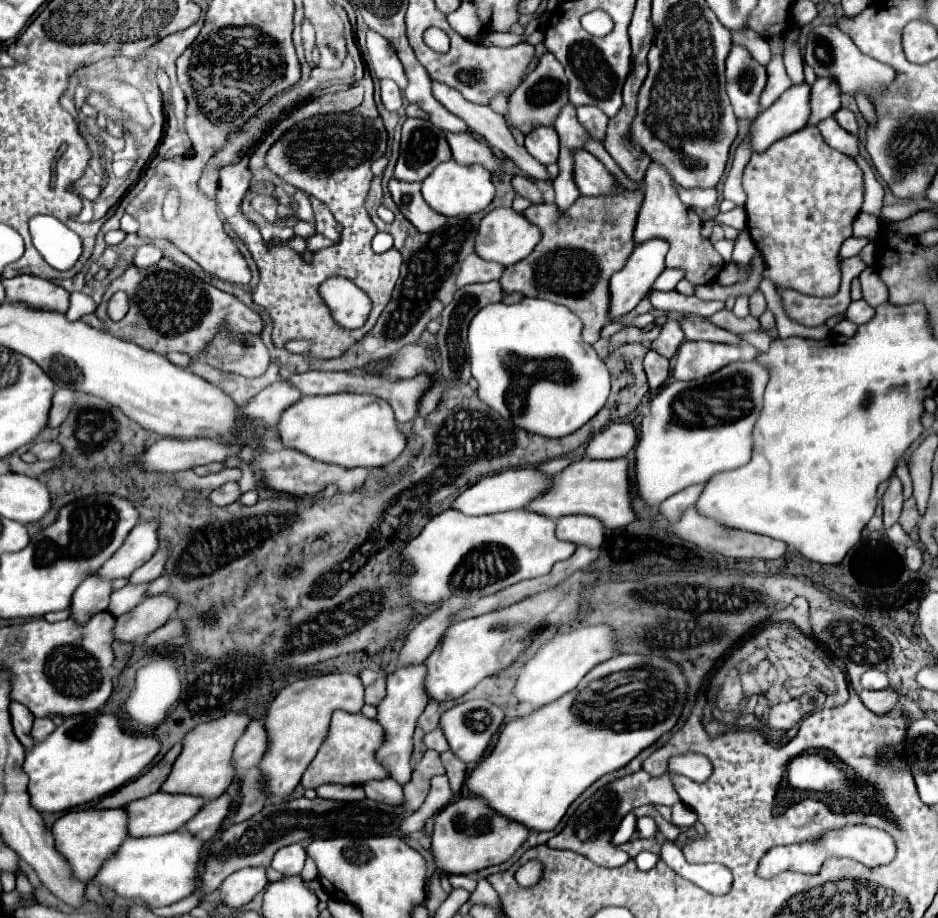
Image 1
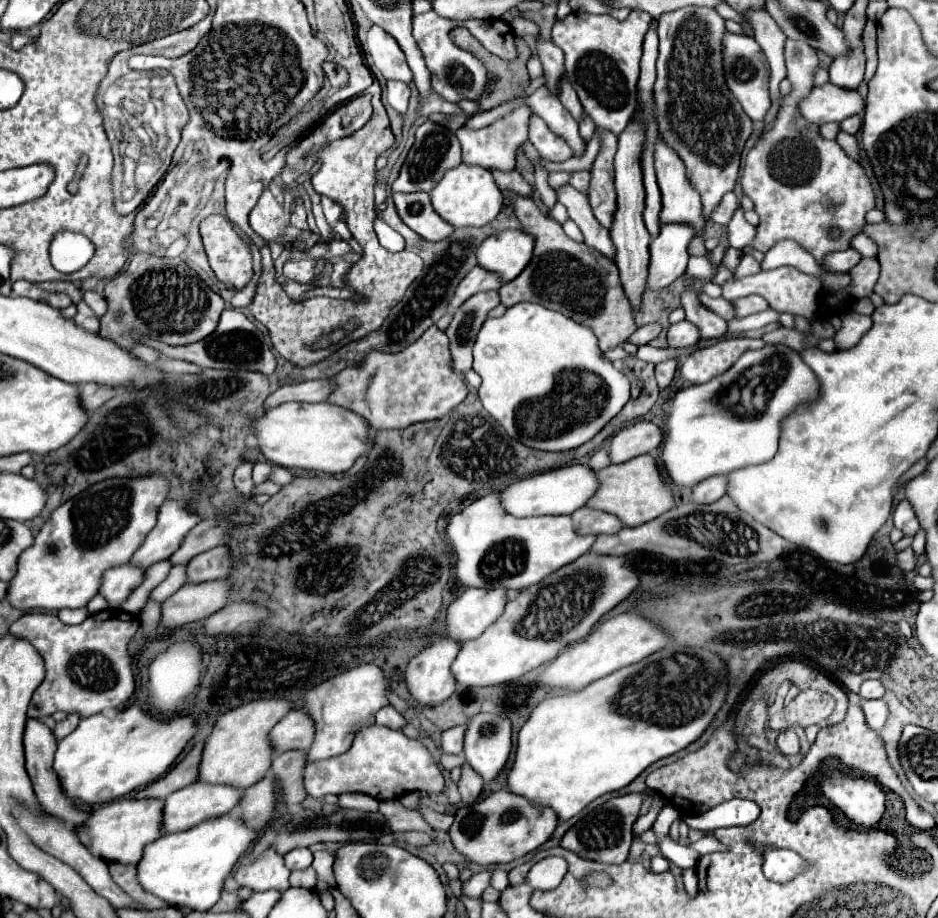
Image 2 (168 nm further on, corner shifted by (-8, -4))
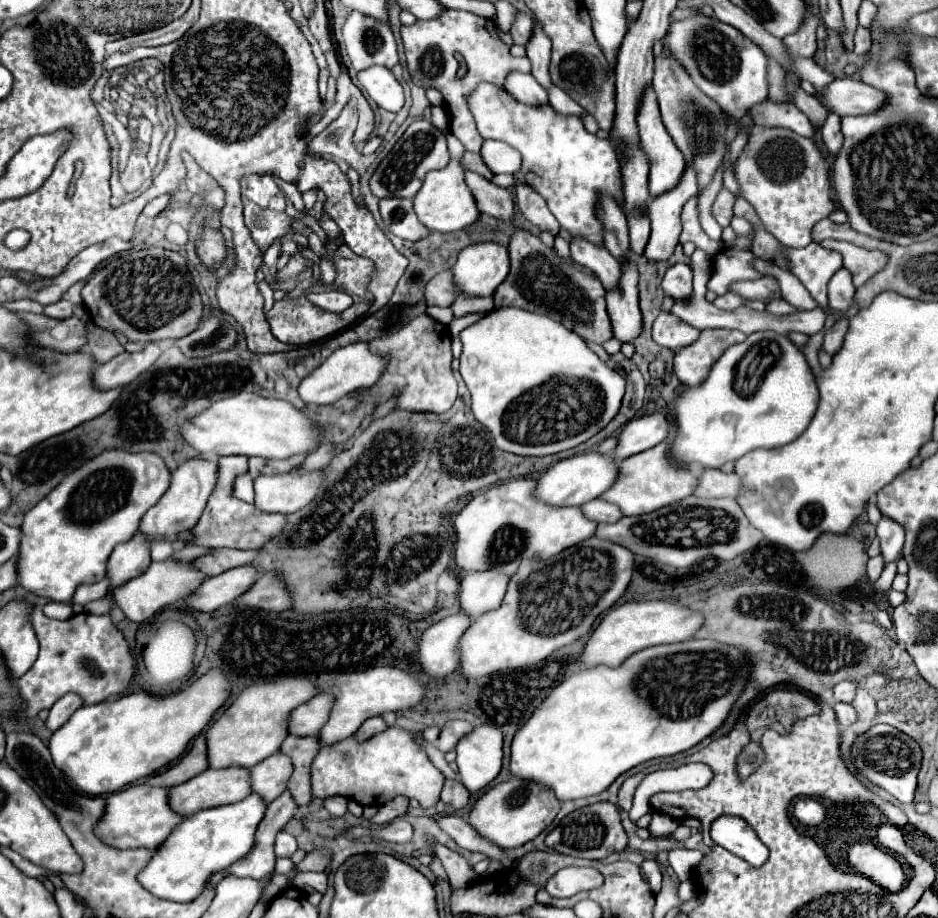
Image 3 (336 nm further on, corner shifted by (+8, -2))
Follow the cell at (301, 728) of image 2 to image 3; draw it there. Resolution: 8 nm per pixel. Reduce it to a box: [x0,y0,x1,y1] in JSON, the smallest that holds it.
[288,695,332,737]

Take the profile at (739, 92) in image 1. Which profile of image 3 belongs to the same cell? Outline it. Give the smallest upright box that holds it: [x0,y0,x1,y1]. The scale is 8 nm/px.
[668,15,768,119]

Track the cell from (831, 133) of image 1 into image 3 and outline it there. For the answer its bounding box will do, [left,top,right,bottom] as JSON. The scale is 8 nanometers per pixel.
[750,101,816,137]

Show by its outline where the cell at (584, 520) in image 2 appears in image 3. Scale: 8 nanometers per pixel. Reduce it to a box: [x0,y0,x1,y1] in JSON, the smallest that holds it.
[580,499,622,523]

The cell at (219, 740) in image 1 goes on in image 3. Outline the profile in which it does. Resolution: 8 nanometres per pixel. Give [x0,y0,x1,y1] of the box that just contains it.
[206,677,318,769]

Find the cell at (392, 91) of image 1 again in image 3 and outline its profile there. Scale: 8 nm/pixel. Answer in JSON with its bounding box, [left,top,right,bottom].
[358,67,404,113]

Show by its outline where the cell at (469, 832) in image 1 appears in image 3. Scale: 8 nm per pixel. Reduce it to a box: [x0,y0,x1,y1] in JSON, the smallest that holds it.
[466,779,560,849]

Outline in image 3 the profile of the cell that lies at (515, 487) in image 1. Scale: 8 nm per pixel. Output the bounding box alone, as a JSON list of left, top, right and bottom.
[532,453,616,507]

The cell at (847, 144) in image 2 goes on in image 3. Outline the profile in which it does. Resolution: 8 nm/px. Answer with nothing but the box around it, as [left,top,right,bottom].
[794,89,828,129]

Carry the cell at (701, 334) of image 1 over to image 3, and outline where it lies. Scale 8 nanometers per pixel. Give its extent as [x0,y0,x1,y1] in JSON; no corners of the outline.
[662,263,692,301]

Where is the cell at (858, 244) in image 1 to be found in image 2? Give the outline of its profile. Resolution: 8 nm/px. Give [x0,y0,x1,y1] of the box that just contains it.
[822,249,862,273]

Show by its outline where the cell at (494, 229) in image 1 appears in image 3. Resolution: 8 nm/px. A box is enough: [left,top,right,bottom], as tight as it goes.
[452,241,510,295]

